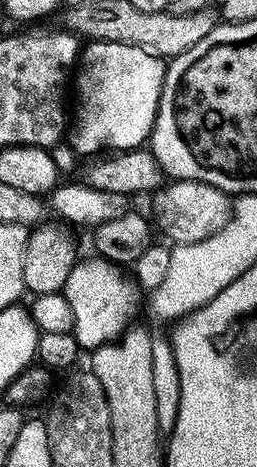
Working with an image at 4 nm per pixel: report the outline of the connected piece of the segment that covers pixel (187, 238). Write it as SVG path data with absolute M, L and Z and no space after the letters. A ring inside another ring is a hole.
M173 180L158 188L151 200L151 214L158 231L162 231L170 239L168 241L176 244L203 242L203 238L219 234L219 230L223 230L223 226L227 226L233 216L233 200L230 193L215 186L207 186L207 182Z

